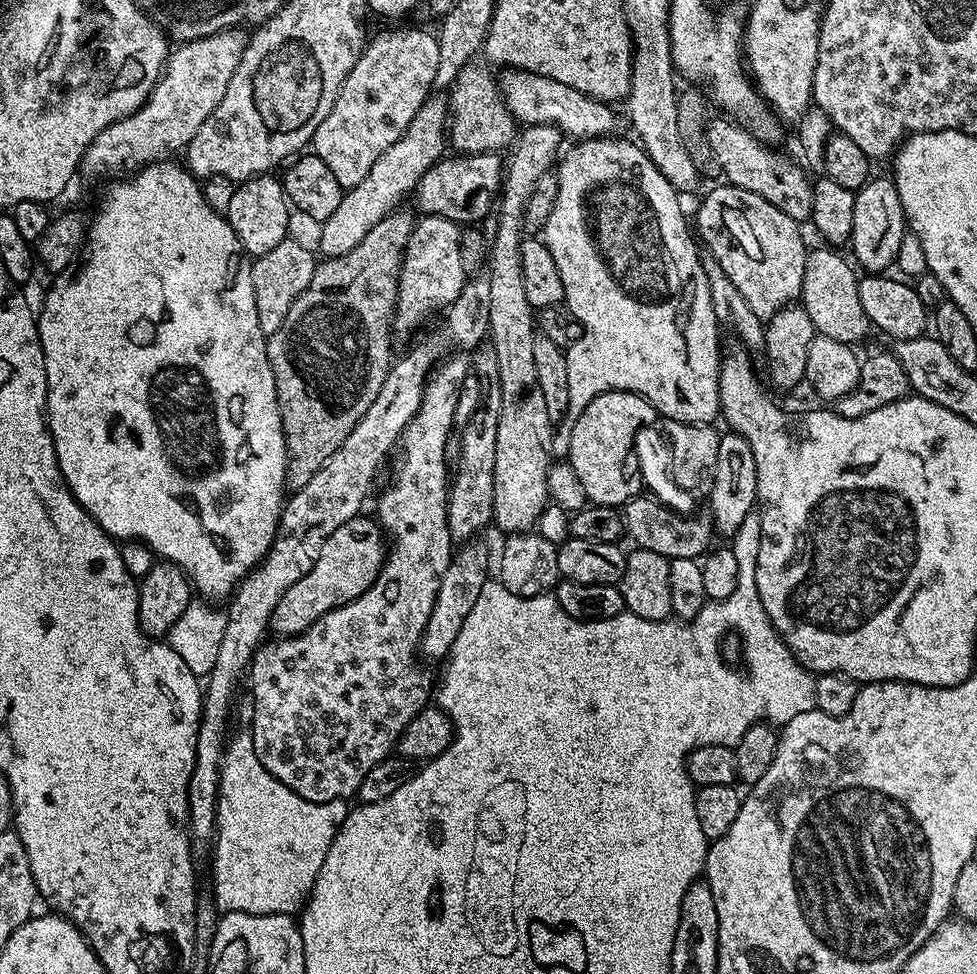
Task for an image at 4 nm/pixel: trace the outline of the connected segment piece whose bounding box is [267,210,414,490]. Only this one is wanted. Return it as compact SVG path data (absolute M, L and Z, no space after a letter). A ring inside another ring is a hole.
M395 210L386 218L382 218L382 222L378 222L378 226L374 226L374 230L370 230L370 234L366 234L366 238L362 238L362 242L358 242L358 246L354 246L354 250L341 256L321 259L314 270L314 278L310 278L310 286L306 286L306 290L296 299L294 306L290 306L290 314L286 314L282 326L278 326L278 330L274 330L274 334L267 337L268 357L270 358L270 366L274 370L274 386L278 390L278 402L282 414L282 430L288 447L288 479L286 484L289 489L297 490L306 486L310 478L317 474L318 470L321 470L327 459L338 450L338 446L346 441L346 436L350 434L354 426L358 425L359 419L362 418L374 398L377 397L382 382L386 381L386 376L394 363L392 336L394 337L394 317L396 315L396 283L400 281L400 267L404 261L404 251L410 242L413 227L414 216L408 212L402 212L402 210Z

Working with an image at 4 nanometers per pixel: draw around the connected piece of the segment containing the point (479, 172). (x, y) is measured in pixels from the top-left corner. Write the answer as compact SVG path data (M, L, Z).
M496 152L456 154L453 155L453 157L453 160L441 158L433 168L426 170L426 172L422 174L414 189L416 204L421 208L419 211L424 214L450 218L455 224L461 226L479 225L481 221L487 219L493 211L494 205L497 203L502 191L504 173L506 171L505 161L503 159L499 160L499 155L497 155Z

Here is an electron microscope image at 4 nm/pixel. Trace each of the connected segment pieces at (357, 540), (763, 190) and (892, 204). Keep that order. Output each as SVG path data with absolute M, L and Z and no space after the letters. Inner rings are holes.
M356 515L334 530L318 553L310 572L300 578L283 594L274 607L271 631L280 638L291 638L305 632L315 620L330 610L349 604L376 581L386 559L386 536L371 515Z
M732 118L724 119L728 120L709 119L706 127L710 148L714 150L714 158L718 158L718 166L726 170L727 183L766 198L770 206L778 206L782 214L790 214L797 222L811 221L813 181L808 180L809 173L803 167L800 169L790 157L776 152L780 150L752 135L743 124Z
M873 175L868 183L859 188L854 198L851 255L854 260L856 255L855 263L861 269L864 267L863 271L868 274L884 274L895 265L898 246L902 246L902 238L906 235L902 198L896 189L896 181L884 176Z

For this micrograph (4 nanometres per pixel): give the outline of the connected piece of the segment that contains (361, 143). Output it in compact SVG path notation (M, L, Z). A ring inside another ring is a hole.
M400 28L397 32L380 32L365 43L363 52L342 82L330 114L322 118L322 126L318 126L310 141L311 151L330 166L341 188L347 190L358 186L358 182L370 174L370 166L374 166L382 153L402 138L414 114L418 114L425 100L429 99L431 92L428 91L434 88L434 74L438 74L438 39L433 33L431 36L420 28Z

